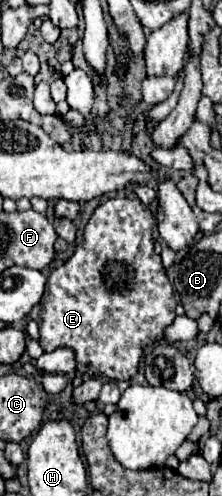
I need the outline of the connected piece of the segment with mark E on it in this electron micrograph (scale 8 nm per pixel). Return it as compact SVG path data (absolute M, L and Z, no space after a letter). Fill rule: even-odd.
M115 196L101 202L91 214L83 242L75 248L73 256L59 268L55 268L45 286L41 298L41 338L39 344L45 352L61 346L75 350L77 372L83 376L101 376L109 380L129 380L137 374L143 348L163 338L163 328L175 320L175 296L173 286L161 264L161 256L153 250L153 226L155 216L137 198Z

